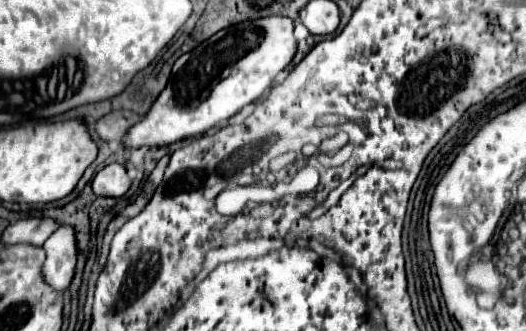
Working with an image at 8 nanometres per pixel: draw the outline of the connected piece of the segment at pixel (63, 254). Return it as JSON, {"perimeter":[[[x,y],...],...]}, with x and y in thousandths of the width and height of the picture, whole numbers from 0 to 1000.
{"perimeter":[[[114,683],[106,707],[99,707],[84,731],[80,749],[87,761],[87,785],[80,798],[80,840],[95,870],[122,882],[133,864],[144,804],[141,695],[133,683]]]}

